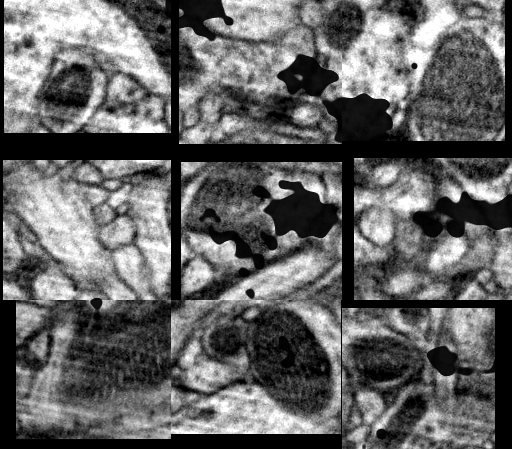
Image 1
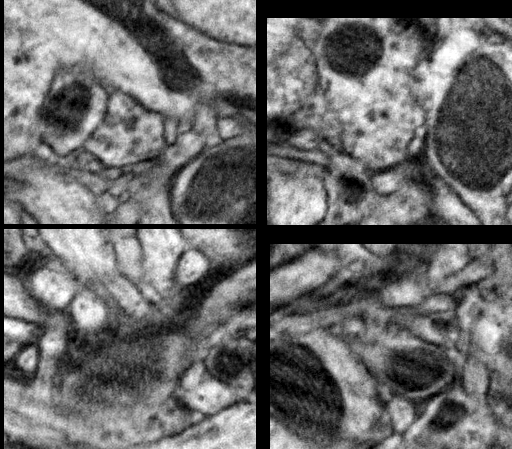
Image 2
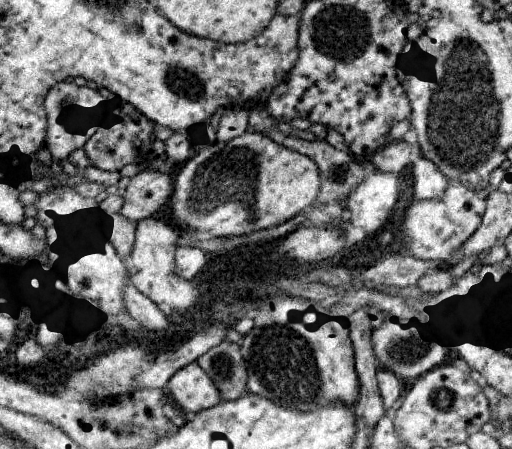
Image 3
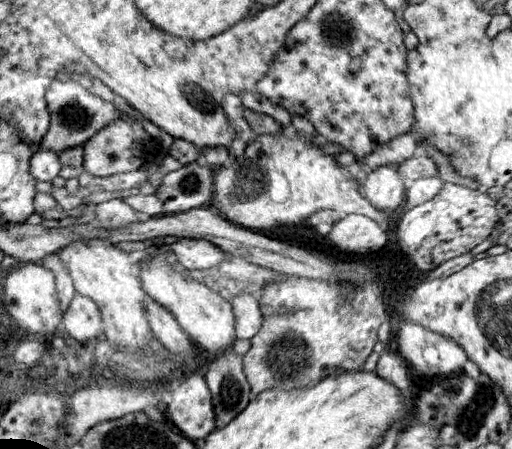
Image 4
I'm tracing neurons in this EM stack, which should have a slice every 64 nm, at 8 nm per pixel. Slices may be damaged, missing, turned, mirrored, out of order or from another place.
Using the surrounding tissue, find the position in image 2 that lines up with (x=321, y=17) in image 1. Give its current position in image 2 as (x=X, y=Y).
(x=324, y=40)

